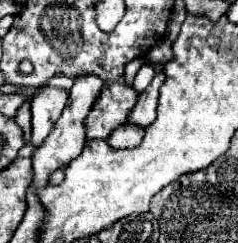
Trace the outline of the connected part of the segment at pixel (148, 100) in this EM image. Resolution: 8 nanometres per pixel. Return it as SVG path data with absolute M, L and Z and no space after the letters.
M159 71L151 85L139 95L137 105L129 111L127 121L139 127L147 127L155 121L155 111L157 111L157 97L159 97L159 85L163 83L163 73Z

